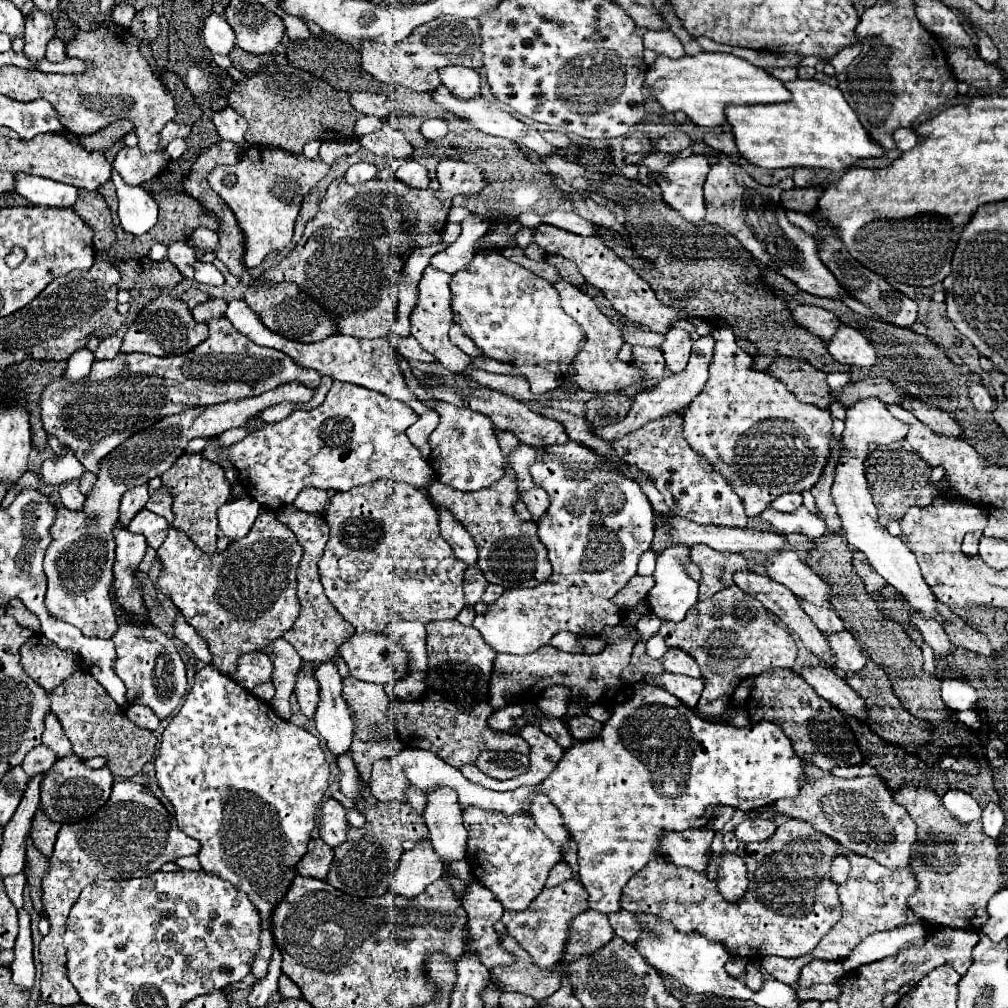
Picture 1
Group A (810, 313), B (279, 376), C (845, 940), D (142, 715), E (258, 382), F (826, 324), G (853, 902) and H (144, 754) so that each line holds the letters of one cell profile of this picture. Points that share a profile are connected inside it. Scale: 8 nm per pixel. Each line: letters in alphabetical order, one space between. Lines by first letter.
A F
B E
C G
D
H

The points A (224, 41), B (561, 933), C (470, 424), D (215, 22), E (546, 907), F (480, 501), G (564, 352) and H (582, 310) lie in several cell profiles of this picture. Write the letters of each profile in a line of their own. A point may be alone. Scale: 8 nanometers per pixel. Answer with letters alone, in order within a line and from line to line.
A D
B E
C
F
G
H

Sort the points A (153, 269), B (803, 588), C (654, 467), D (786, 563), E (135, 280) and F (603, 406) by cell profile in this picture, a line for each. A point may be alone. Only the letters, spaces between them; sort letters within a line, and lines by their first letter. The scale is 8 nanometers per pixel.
A E
B D
C
F

